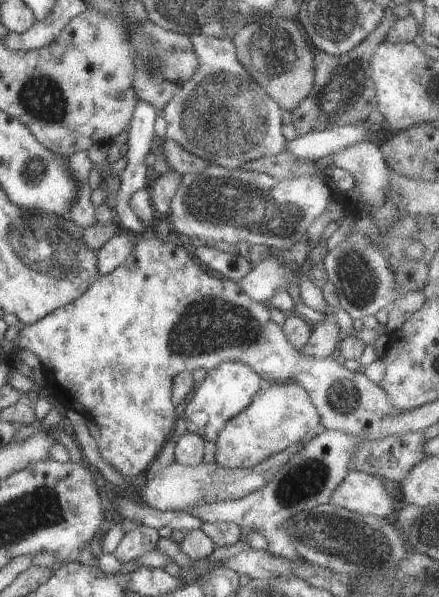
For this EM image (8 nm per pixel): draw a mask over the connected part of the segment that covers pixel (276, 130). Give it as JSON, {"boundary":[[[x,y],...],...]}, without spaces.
{"boundary":[[[202,33],[189,35],[188,39],[194,47],[198,65],[192,77],[177,88],[176,93],[170,97],[170,101],[162,111],[162,116],[166,121],[165,137],[172,139],[188,153],[204,159],[209,164],[228,169],[240,168],[240,165],[248,161],[283,152],[284,143],[286,143],[280,131],[280,117],[283,111],[238,62],[231,38],[214,37]]]}

